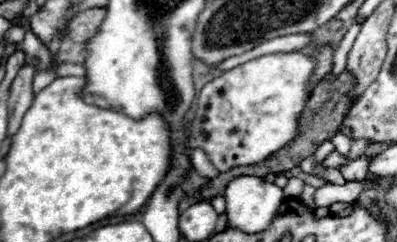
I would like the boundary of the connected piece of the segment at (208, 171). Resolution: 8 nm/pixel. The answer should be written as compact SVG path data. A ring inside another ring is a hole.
M200 149L192 151L192 165L200 175L204 175L208 179L214 179L218 175L218 171L216 171L216 167L212 167L208 155L204 155L204 151L200 151Z

